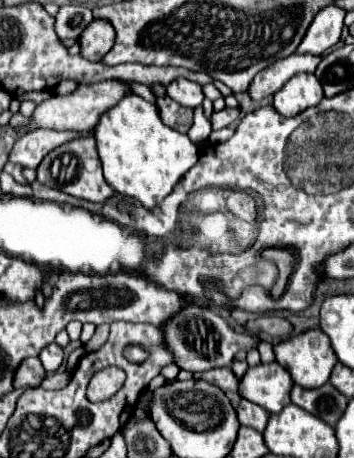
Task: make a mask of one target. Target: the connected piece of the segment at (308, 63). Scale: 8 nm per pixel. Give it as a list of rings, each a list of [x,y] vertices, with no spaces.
[[[292,54],[284,60],[278,60],[274,64],[270,64],[268,68],[264,68],[260,74],[254,76],[250,88],[248,88],[248,96],[254,102],[260,102],[262,98],[278,92],[278,88],[288,82],[294,74],[300,72],[314,72],[316,66],[320,62],[320,56],[312,56],[312,54]]]

